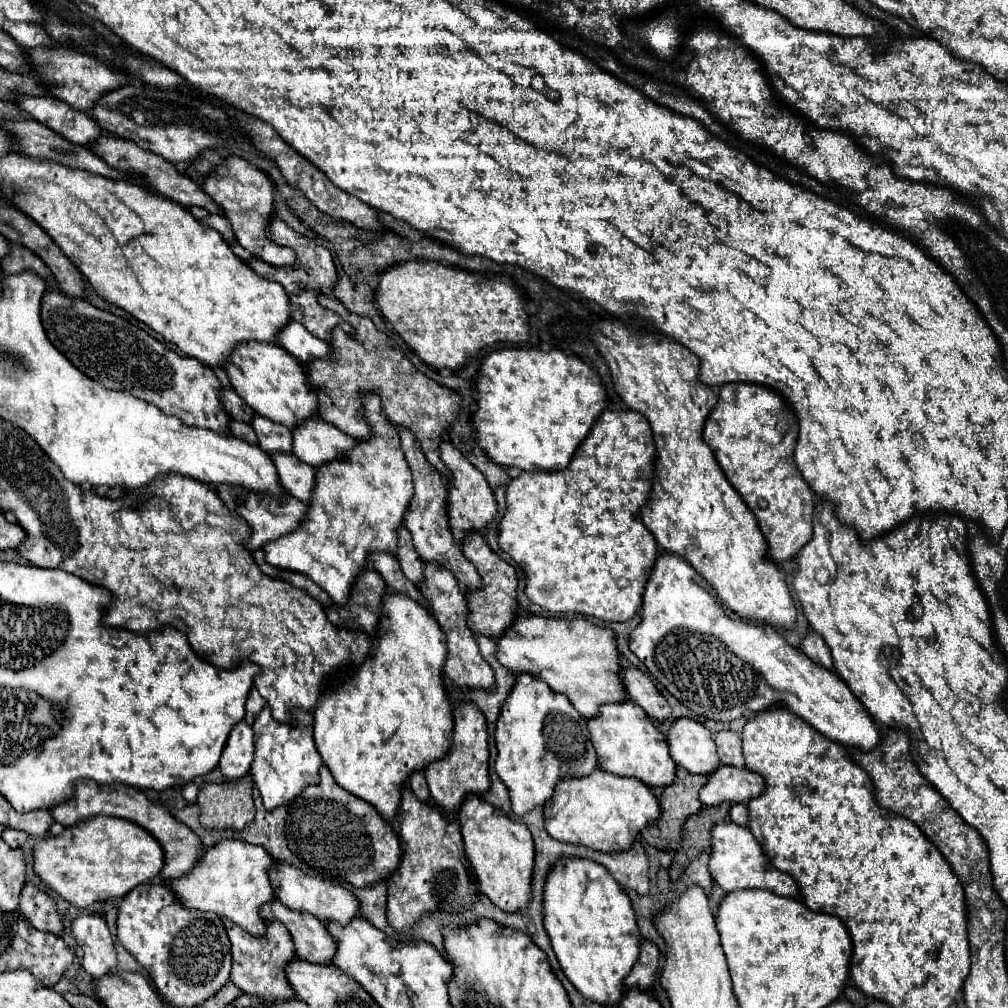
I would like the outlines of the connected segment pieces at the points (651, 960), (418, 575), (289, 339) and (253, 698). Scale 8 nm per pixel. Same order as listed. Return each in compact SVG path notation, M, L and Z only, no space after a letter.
M642 939L640 941L640 957L634 963L632 971L626 975L624 985L626 987L636 987L636 989L652 987L652 983L656 979L656 971L658 971L658 961L660 961L658 947L650 941Z
M404 525L398 527L396 559L398 559L400 569L406 575L406 579L410 579L412 583L420 583L422 581L422 559L418 557L416 549L412 545L412 535L408 533L408 529Z
M292 319L286 323L286 327L282 327L276 341L300 363L308 363L310 359L330 355L330 345L326 341L314 339L314 335L310 335L306 327L302 327L302 323L294 323Z
M252 687L252 691L250 691L250 695L248 695L248 701L246 701L246 717L244 717L244 721L246 723L254 723L254 719L258 717L258 713L262 711L262 707L266 705L266 699L258 693L258 689L256 687Z

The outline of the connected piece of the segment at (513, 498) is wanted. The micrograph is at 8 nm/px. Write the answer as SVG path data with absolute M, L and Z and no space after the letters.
M606 409L596 419L596 423L592 425L590 433L580 443L580 447L574 451L572 461L566 469L550 471L550 473L530 471L530 473L522 473L520 477L516 477L508 483L508 487L506 487L506 511L504 511L504 517L498 523L498 545L524 571L524 575L526 575L524 593L532 603L536 603L542 609L552 611L552 613L578 613L578 615L588 615L588 617L596 617L596 619L602 619L602 621L628 621L638 613L638 609L642 605L644 583L648 579L652 561L658 555L656 539L644 527L644 523L640 519L640 507L648 501L648 491L652 487L652 473L654 473L654 443L652 443L650 425L646 423L646 419L640 413L630 411L630 409L624 409L624 411Z

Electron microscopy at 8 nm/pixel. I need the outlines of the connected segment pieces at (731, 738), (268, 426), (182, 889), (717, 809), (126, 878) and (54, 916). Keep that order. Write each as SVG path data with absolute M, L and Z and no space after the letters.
M720 731L714 735L720 763L744 767L744 755L742 755L742 743L740 737L734 731Z
M254 415L254 419L250 421L256 437L258 437L258 445L264 451L276 453L276 451L292 451L292 439L290 439L290 431L288 427L276 425L272 421L268 421L262 415Z
M222 839L212 847L206 847L198 863L186 871L182 877L172 879L168 885L184 907L212 911L220 917L228 917L232 923L242 927L252 935L264 935L266 923L258 915L258 907L274 901L274 887L268 877L268 869L274 865L274 859L250 843L238 839Z
M732 803L702 807L698 813L690 815L690 819L686 819L686 823L682 827L682 843L672 859L672 865L670 865L670 879L672 881L678 879L678 875L682 873L682 867L686 867L686 863L694 855L700 855L700 851L710 847L710 831L718 821L728 819L730 807L732 807Z
M90 817L60 835L44 837L32 847L34 873L52 891L74 907L88 907L94 901L124 897L136 885L148 883L162 869L162 847L142 827L116 817Z
M24 885L20 895L20 911L38 931L48 931L54 935L62 933L56 903L46 893L40 893L34 885Z

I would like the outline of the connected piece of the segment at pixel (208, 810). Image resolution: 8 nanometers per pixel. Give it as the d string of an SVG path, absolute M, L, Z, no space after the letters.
M240 777L224 783L206 783L198 793L200 823L214 829L242 829L254 821L252 777Z

